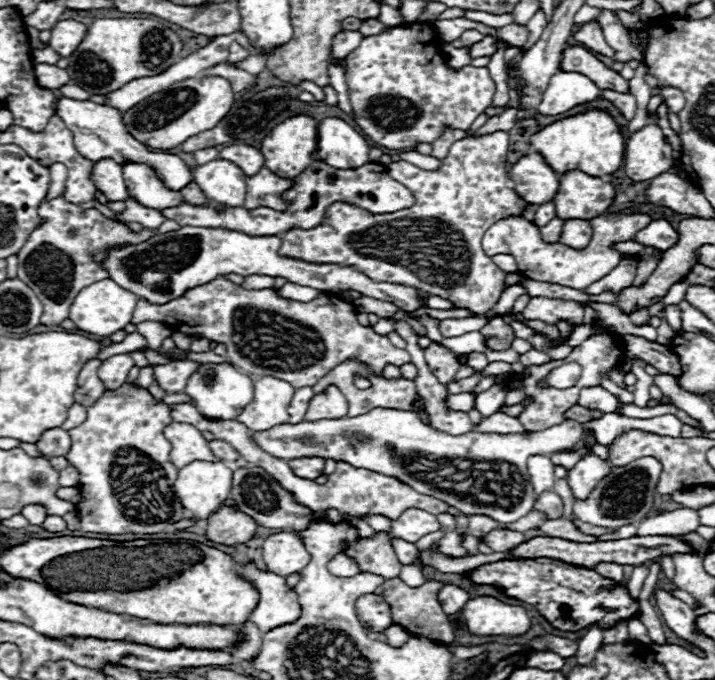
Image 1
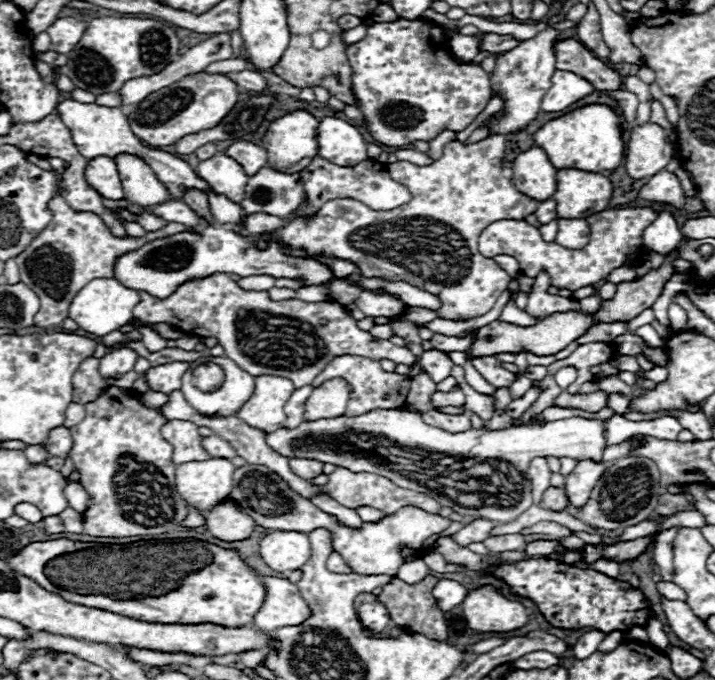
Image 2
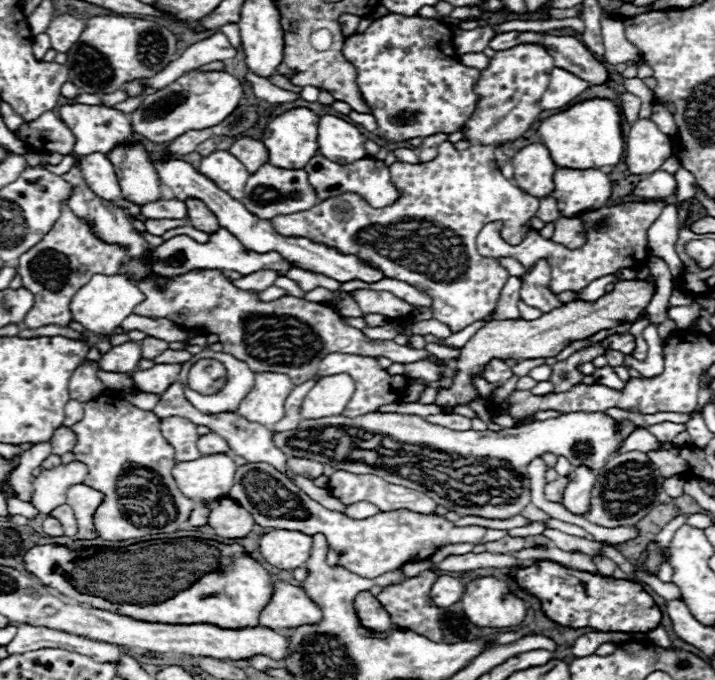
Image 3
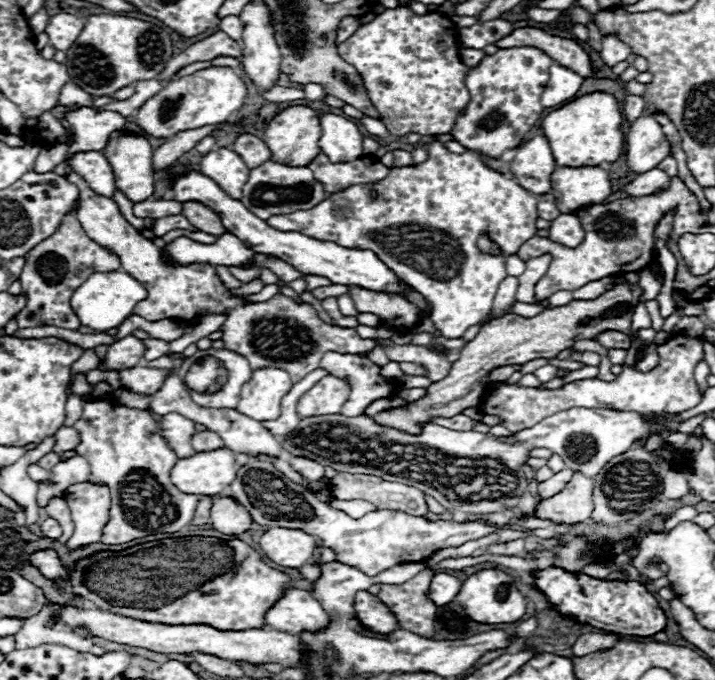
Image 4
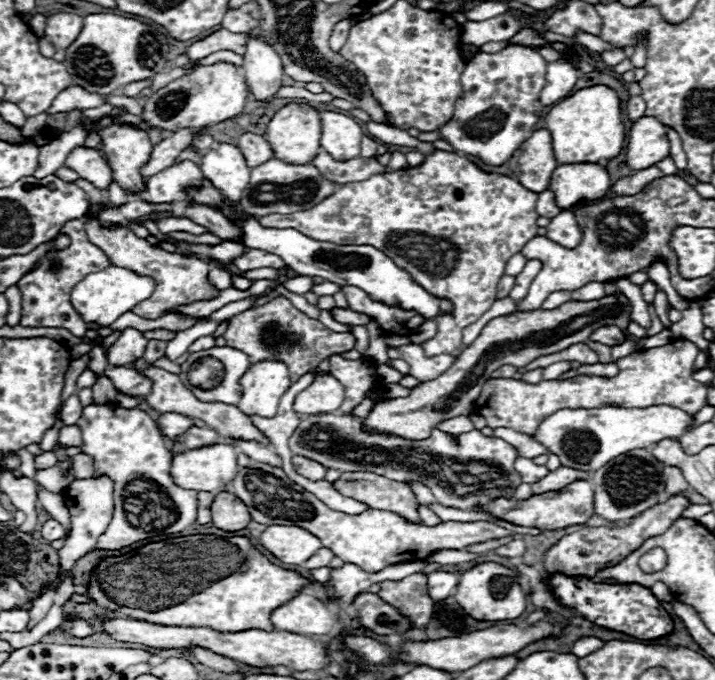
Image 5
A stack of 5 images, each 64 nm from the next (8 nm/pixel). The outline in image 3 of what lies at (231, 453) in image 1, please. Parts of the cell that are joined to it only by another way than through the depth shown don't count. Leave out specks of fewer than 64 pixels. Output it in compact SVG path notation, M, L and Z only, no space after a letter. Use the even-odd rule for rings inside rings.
M214 432L200 436L196 444L198 444L198 450L200 450L202 454L220 454L220 452L226 454L226 452L230 452L226 440L222 440L222 438L220 438L218 434L214 434Z

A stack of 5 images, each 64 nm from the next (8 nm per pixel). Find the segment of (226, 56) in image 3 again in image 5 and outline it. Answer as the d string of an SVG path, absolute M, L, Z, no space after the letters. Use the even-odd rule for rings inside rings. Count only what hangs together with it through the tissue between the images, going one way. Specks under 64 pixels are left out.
M216 30L214 34L194 42L186 52L190 56L190 60L198 60L198 58L204 58L216 50L234 50L238 54L244 54L246 50L246 42L248 42L248 32L244 34L232 34L230 30Z

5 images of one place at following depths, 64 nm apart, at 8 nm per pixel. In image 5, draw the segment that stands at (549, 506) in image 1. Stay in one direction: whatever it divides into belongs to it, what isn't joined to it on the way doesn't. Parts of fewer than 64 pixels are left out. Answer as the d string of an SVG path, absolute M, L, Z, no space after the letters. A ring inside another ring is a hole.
M560 466L558 470L554 472L548 472L542 480L534 482L532 484L532 492L534 494L542 494L542 492L548 492L548 490L560 490L564 486L568 486L570 482L574 482L576 478L582 478L584 474L580 470L574 470L574 468L568 468L568 466Z

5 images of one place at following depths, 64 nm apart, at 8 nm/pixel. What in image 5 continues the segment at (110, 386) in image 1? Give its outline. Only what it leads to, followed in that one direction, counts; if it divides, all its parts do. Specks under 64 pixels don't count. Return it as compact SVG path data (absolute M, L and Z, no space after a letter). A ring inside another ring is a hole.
M124 328L120 338L108 350L108 362L112 366L124 366L128 362L134 362L136 358L142 358L146 344L148 344L148 340L144 338L144 334L140 330Z

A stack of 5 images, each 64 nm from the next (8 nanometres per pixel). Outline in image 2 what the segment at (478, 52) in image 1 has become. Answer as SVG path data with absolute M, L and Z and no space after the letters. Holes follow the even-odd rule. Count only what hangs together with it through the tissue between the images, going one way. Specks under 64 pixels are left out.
M486 34L484 42L480 44L480 50L488 50L492 54L500 54L504 50L512 50L518 44L512 36L500 36L500 34Z

